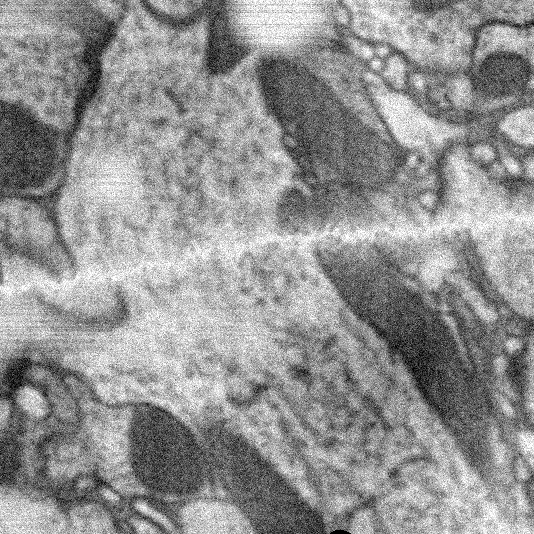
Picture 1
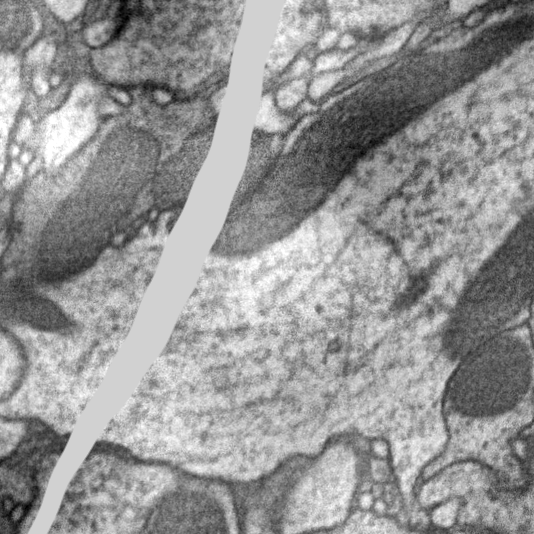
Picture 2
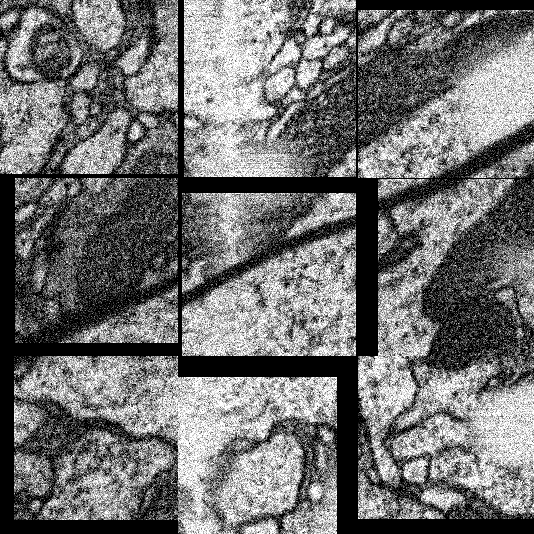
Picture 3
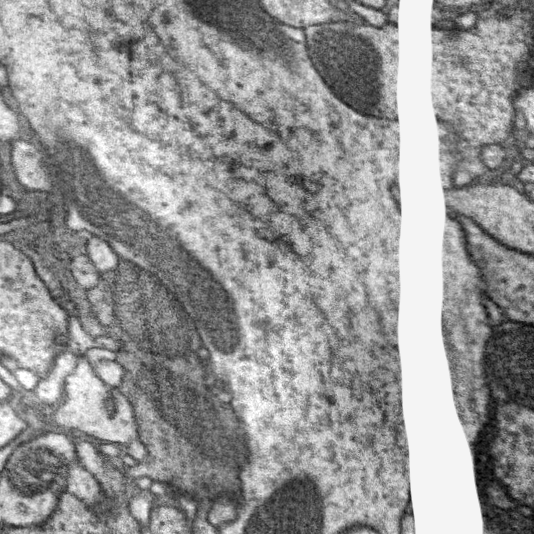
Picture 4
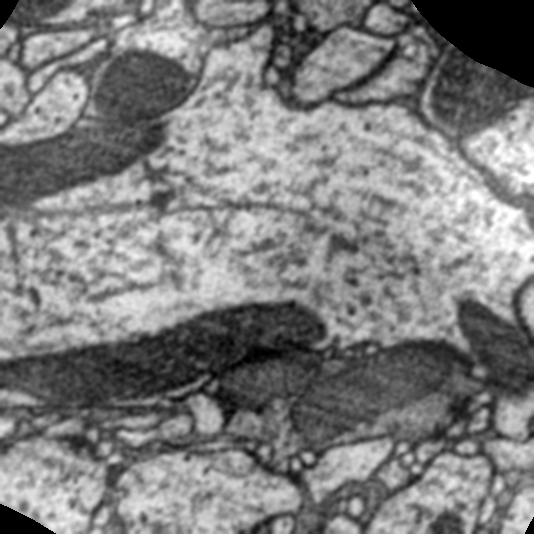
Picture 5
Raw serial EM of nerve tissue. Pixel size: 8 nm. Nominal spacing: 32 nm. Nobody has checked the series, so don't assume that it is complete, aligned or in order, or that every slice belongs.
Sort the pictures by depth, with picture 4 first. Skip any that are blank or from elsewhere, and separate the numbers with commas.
4, 1, 5, 2, 3

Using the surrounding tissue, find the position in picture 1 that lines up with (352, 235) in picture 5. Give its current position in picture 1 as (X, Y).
(191, 204)

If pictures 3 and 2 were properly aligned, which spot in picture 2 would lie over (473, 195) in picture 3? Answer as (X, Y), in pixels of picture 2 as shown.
(480, 233)

